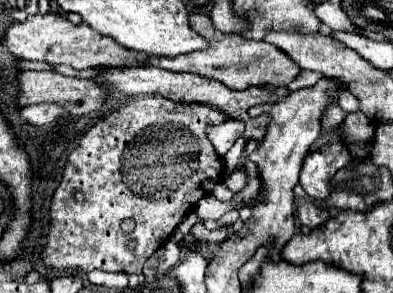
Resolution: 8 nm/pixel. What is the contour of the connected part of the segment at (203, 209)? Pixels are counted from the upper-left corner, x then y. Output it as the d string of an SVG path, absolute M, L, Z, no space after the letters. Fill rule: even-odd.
M204 196L204 198L196 204L196 212L198 212L200 220L210 220L210 218L216 220L216 218L224 216L228 210L232 210L236 202L238 202L238 200L234 200L234 202L230 202L230 204L222 204L222 202L218 202L214 196Z

